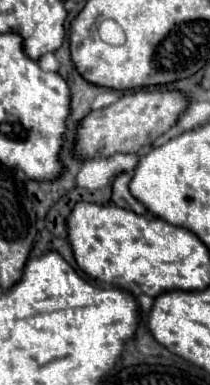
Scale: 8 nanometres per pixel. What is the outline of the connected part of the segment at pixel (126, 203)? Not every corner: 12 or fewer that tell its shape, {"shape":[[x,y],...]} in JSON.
{"shape":[[130,173],[112,183],[112,203],[144,215],[146,209],[130,191]]}

